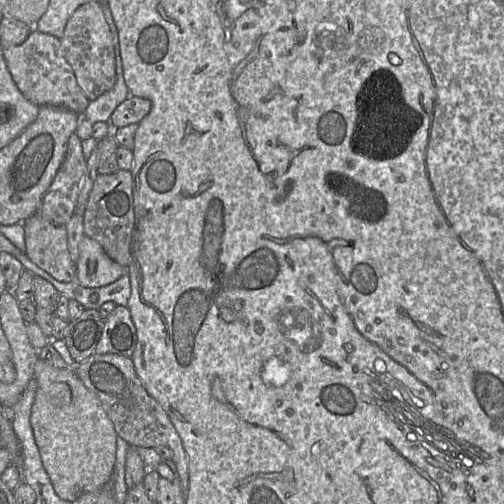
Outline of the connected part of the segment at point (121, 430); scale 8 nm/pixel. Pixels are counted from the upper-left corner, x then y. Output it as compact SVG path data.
M94 353L77 365L76 374L85 387L98 396L117 435L129 445L148 448L165 445L172 450L180 488L186 499L189 487L188 459L182 440L163 407L146 391L135 372L132 358L118 354Z

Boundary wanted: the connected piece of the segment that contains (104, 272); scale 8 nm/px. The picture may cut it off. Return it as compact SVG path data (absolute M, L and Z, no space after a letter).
M83 236L76 262L76 279L85 288L99 288L118 280L127 268L108 257L93 239Z

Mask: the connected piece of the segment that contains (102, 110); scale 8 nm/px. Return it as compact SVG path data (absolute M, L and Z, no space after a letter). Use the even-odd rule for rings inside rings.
M115 57L116 81L113 88L97 99L89 101L87 109L83 115L92 124L96 122L109 122L115 109L125 101L130 92L124 80L122 58Z

